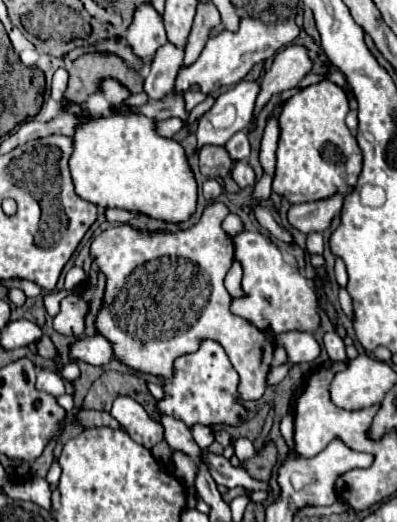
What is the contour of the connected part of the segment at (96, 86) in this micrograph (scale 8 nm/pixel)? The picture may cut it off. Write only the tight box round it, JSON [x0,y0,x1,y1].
[65,54,141,106]

